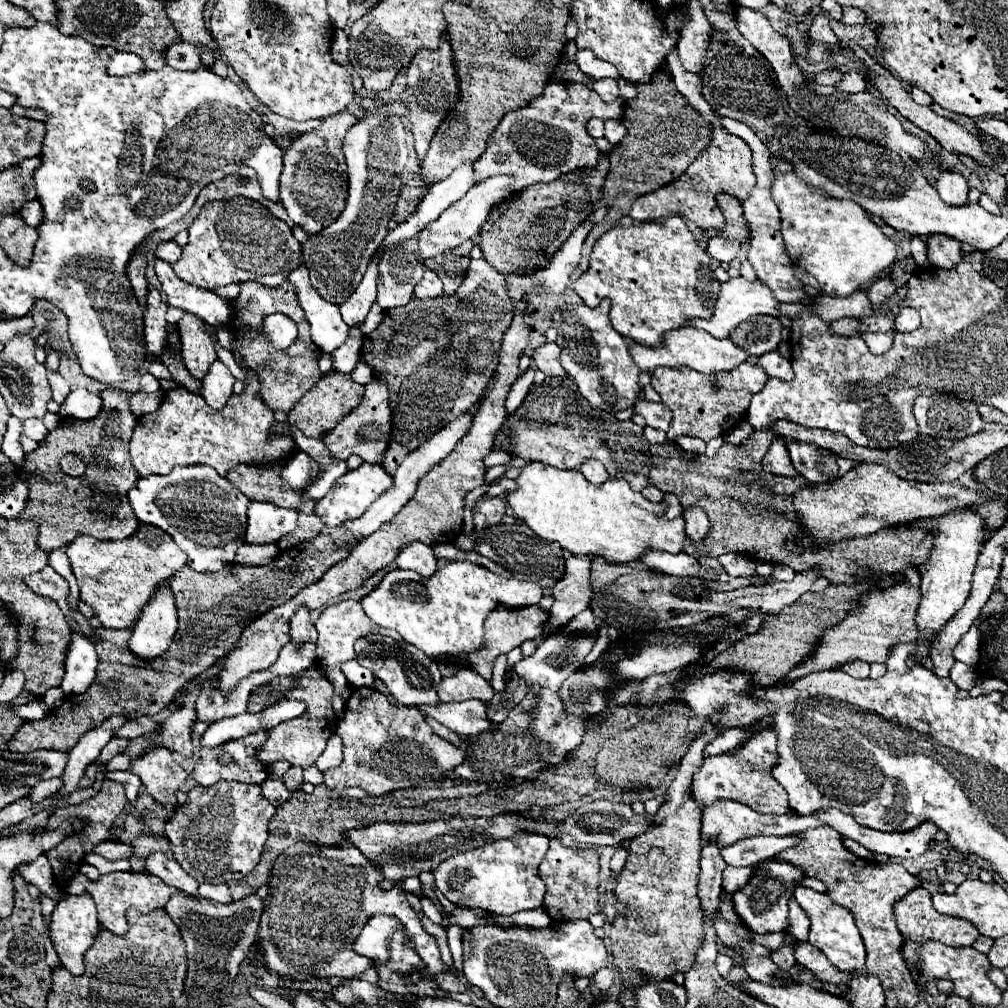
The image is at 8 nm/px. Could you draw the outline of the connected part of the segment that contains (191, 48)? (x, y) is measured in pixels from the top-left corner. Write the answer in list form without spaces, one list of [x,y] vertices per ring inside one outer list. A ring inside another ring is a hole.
[[[182,40],[168,46],[168,50],[164,52],[164,60],[168,66],[172,66],[176,70],[194,70],[194,68],[202,66],[200,48],[190,42],[182,42]]]

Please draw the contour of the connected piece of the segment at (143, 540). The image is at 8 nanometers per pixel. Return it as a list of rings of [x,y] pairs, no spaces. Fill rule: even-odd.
[[[140,524],[138,532],[124,540],[96,540],[94,536],[80,534],[68,544],[66,554],[78,578],[82,602],[94,610],[104,628],[132,628],[156,582],[168,580],[188,562],[188,554],[164,530],[150,524]]]

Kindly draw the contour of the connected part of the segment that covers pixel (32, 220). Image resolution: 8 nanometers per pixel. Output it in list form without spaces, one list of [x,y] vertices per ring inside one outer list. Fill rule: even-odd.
[[[30,200],[30,202],[26,202],[22,206],[20,214],[22,214],[22,218],[24,218],[24,222],[28,226],[38,226],[40,224],[40,218],[42,218],[42,206],[40,206],[38,200]]]

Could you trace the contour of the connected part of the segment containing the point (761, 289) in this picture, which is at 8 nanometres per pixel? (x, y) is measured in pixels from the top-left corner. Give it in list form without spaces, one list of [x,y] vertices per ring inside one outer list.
[[[730,278],[728,282],[722,282],[720,284],[720,296],[716,298],[716,304],[714,304],[714,310],[712,310],[712,316],[710,318],[692,318],[688,320],[688,326],[692,328],[700,328],[700,330],[706,330],[708,334],[712,334],[714,338],[728,338],[730,332],[744,320],[750,320],[752,316],[758,316],[758,314],[770,314],[770,316],[776,316],[776,300],[772,298],[770,290],[760,282],[748,282],[744,278]]]

